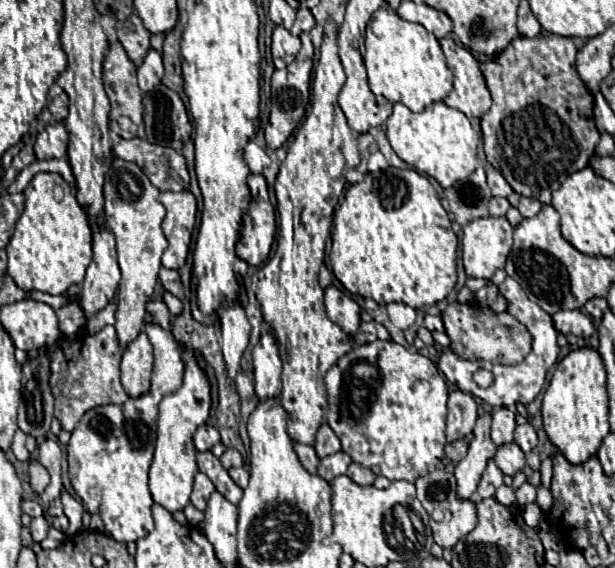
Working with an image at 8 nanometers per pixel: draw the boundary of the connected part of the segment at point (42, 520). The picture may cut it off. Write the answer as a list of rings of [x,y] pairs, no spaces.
[[[37,516],[37,518],[33,518],[31,520],[31,536],[33,536],[33,542],[41,542],[45,536],[47,536],[47,532],[49,532],[49,522],[47,522],[47,518],[45,516]]]

